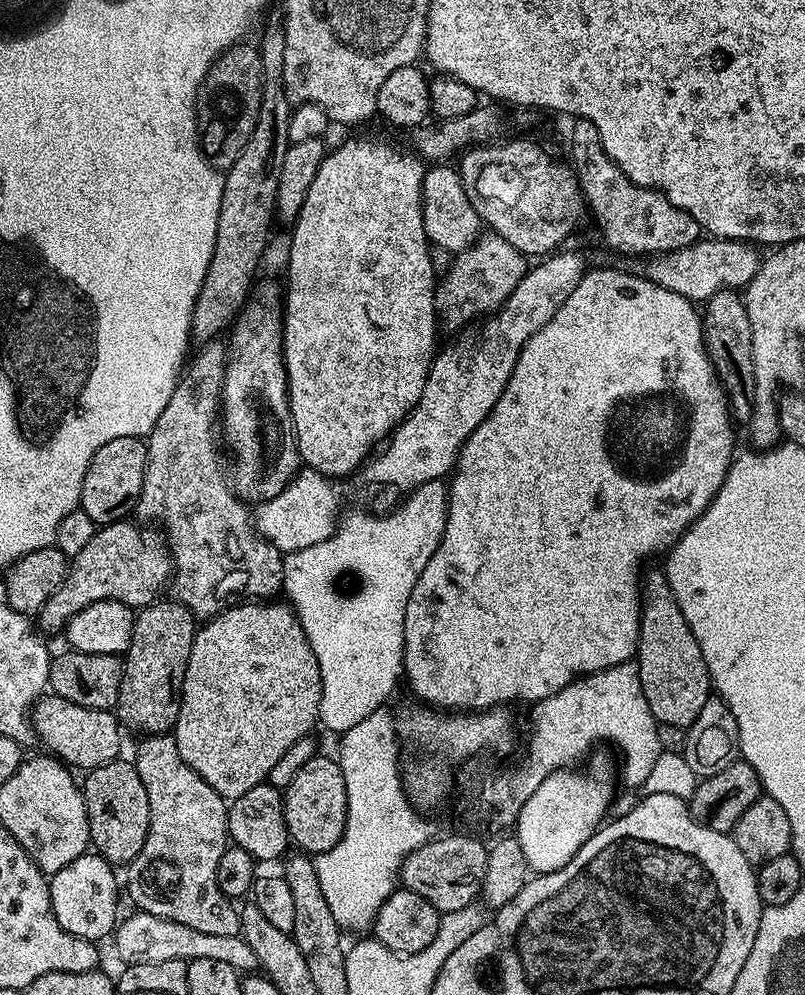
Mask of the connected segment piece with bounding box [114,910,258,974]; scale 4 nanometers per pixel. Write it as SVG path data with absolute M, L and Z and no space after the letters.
M133 911L133 916L128 916L119 921L114 929L114 941L116 940L116 952L121 956L125 965L134 963L162 963L171 959L184 961L197 960L198 958L215 958L218 962L230 962L236 971L248 974L257 967L258 961L254 950L250 950L243 936L231 936L230 934L202 934L202 930L194 930L194 926L182 926L182 922L174 922L166 918L158 918L149 912Z

